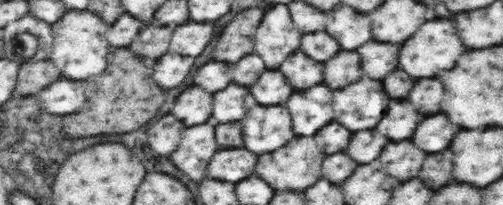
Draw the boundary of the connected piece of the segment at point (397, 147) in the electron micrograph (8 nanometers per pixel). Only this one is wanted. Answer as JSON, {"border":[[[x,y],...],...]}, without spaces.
{"border":[[[405,140],[405,142],[387,144],[385,150],[381,152],[379,160],[387,174],[391,174],[399,180],[407,180],[407,178],[417,176],[425,156],[427,156],[427,152],[419,150],[413,142]]]}

